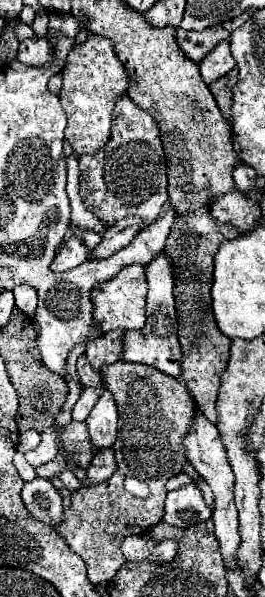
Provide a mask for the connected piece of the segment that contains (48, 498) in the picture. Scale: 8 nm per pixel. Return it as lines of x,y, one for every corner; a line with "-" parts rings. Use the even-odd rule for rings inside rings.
36,476
32,482
26,482
22,488
22,500
36,520
52,528
60,526
62,510
64,510
62,498
48,478

